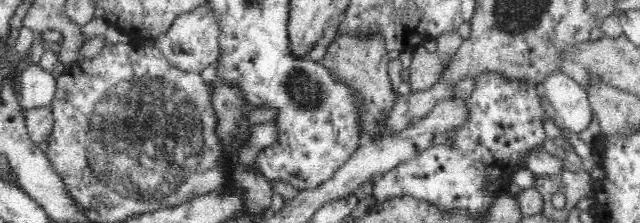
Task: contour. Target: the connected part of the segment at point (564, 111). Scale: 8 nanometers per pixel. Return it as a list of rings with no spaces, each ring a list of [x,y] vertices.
[[[556,70],[542,82],[542,86],[555,114],[560,116],[562,125],[576,134],[584,132],[594,114],[587,91],[578,85],[578,81]]]

